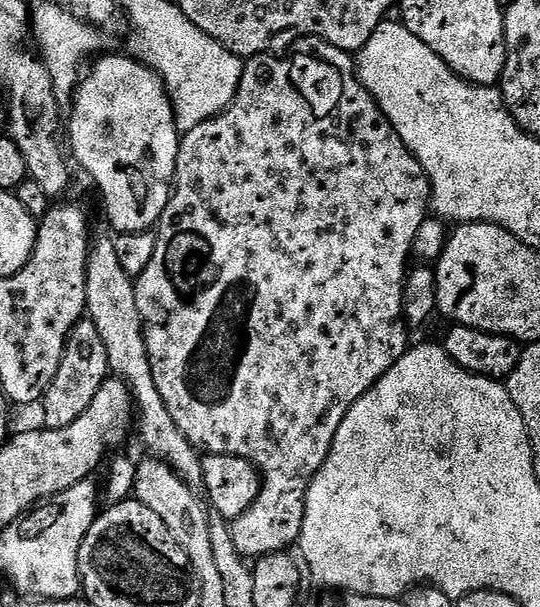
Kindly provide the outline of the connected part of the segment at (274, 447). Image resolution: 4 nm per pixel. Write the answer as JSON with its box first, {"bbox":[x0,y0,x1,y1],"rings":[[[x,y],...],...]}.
{"bbox":[135,38,431,560],"rings":[[[299,38],[293,43],[291,52],[282,54],[277,52],[272,54],[257,54],[253,58],[248,59],[243,65],[243,76],[239,82],[237,94],[233,98],[233,103],[219,116],[215,116],[211,120],[199,124],[199,128],[191,128],[191,132],[183,135],[181,147],[179,148],[179,156],[177,157],[177,170],[173,173],[171,190],[172,193],[169,196],[169,203],[161,217],[159,229],[156,231],[157,243],[155,244],[155,256],[151,259],[151,264],[147,264],[147,272],[143,272],[135,280],[139,316],[145,328],[147,356],[151,364],[151,372],[155,376],[155,388],[159,388],[159,396],[163,396],[163,404],[167,404],[167,412],[171,412],[171,420],[175,420],[179,432],[183,432],[183,436],[187,436],[189,443],[192,446],[196,446],[198,451],[204,452],[205,454],[230,454],[231,456],[239,456],[240,458],[247,459],[257,469],[258,474],[261,475],[261,481],[267,494],[270,494],[273,498],[277,498],[277,534],[240,534],[240,532],[237,532],[233,535],[235,548],[238,554],[246,560],[256,560],[268,554],[279,554],[286,548],[289,548],[292,542],[294,545],[300,539],[301,529],[303,528],[303,516],[305,515],[305,497],[309,491],[309,485],[313,483],[314,476],[319,472],[319,468],[325,463],[327,456],[331,452],[331,444],[335,440],[335,432],[339,432],[339,424],[343,424],[343,420],[351,407],[405,355],[406,350],[411,345],[411,339],[405,335],[407,323],[401,305],[403,304],[403,290],[407,267],[410,265],[413,252],[415,232],[419,232],[419,228],[431,214],[429,178],[423,172],[419,160],[407,148],[407,144],[403,144],[399,132],[395,132],[391,120],[387,120],[387,116],[383,116],[379,104],[373,99],[371,92],[367,92],[367,88],[362,84],[360,78],[358,78],[354,55],[348,50],[335,48],[332,44],[323,41],[321,38]]]}

